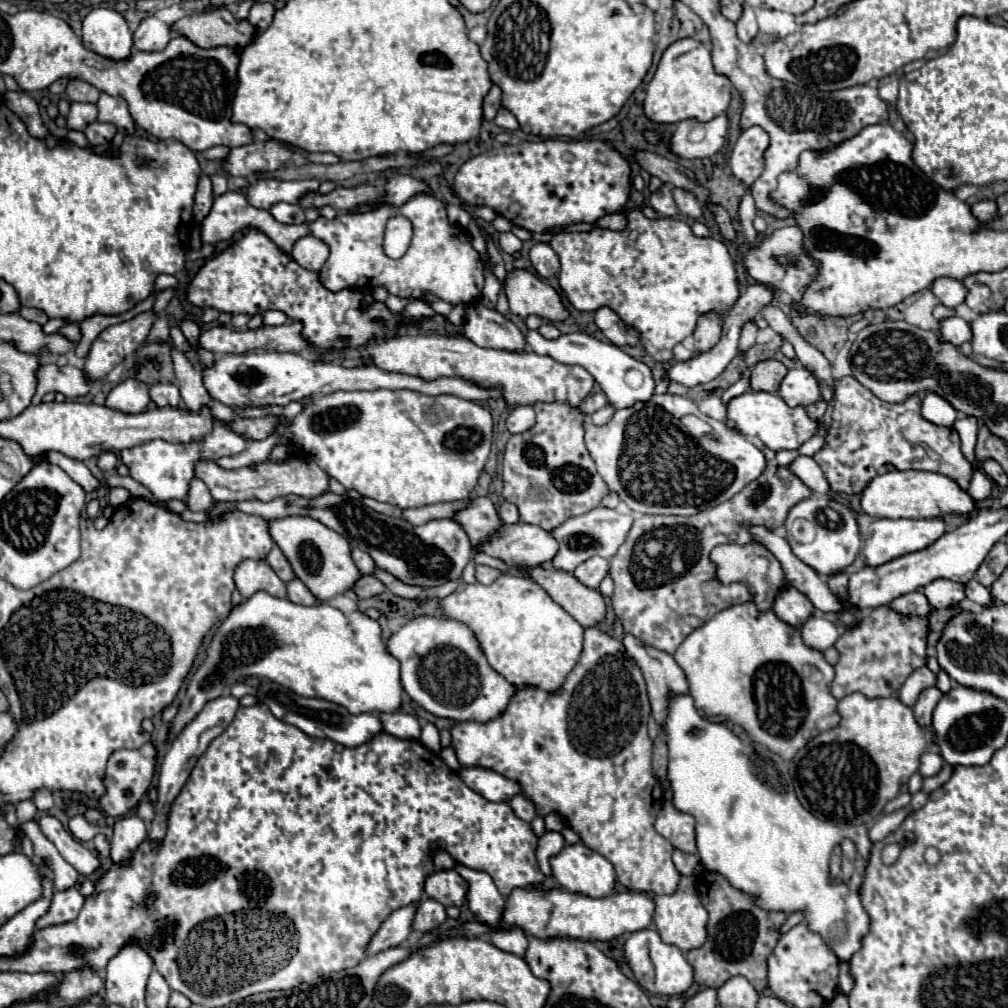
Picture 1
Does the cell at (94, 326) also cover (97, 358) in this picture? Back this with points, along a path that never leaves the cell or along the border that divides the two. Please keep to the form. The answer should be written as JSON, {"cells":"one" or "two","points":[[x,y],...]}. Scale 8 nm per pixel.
{"cells":"two","points":[[86,357],[89,354],[92,343],[105,328],[128,322],[135,318],[135,316],[150,311]]}

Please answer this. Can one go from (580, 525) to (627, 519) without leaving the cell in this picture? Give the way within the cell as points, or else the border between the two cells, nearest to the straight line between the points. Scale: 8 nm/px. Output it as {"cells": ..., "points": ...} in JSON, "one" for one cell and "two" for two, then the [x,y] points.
{"cells":"one","points":[[623,523]]}

